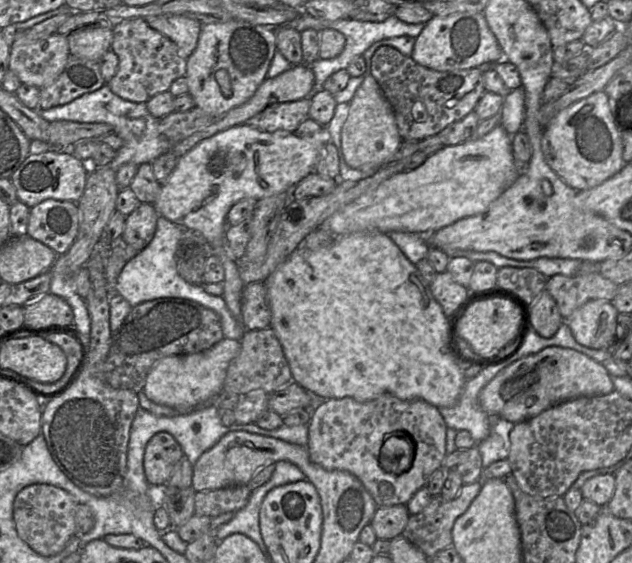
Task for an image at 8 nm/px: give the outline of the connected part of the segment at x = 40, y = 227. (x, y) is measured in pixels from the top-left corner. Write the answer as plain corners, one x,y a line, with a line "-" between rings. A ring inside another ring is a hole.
47,199
30,208
26,236
45,244
58,256
64,255
76,239
79,224
77,203

